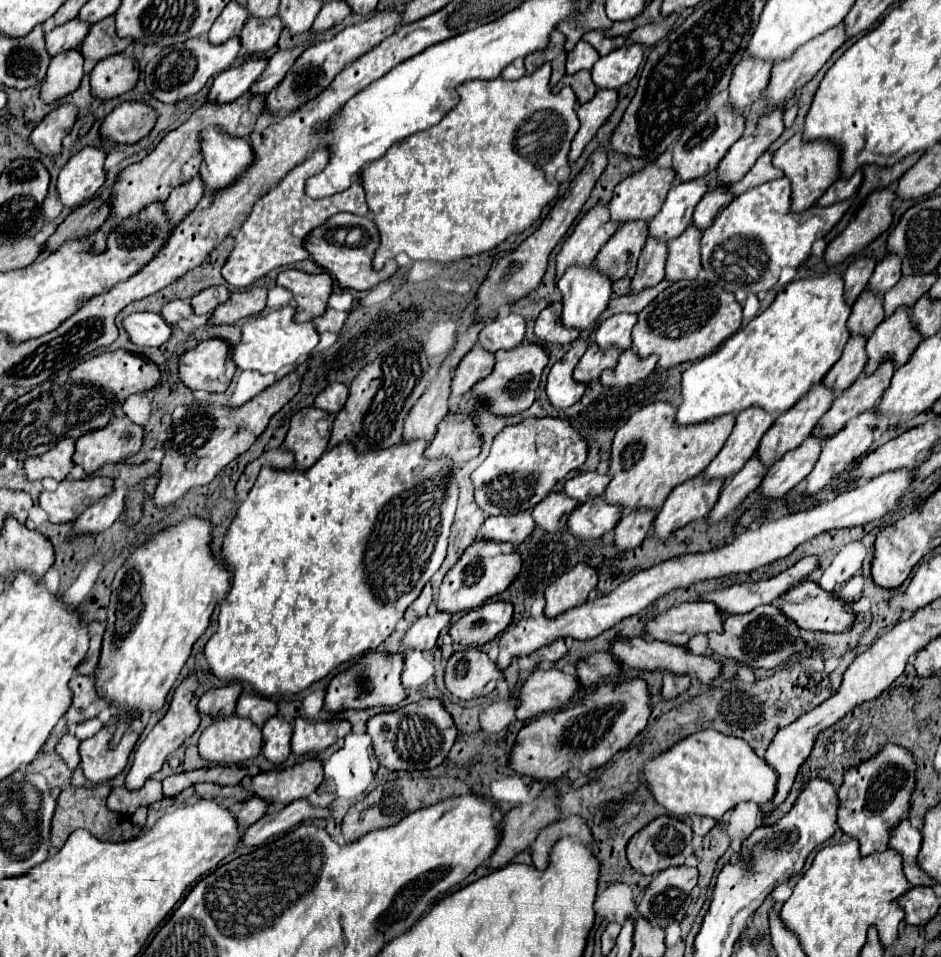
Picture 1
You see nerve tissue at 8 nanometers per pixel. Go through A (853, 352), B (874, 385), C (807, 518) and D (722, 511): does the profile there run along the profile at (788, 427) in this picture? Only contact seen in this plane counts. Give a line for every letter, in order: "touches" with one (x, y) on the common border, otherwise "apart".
A: touches (828, 387)
B: touches (830, 406)
C: apart
D: touches (760, 460)

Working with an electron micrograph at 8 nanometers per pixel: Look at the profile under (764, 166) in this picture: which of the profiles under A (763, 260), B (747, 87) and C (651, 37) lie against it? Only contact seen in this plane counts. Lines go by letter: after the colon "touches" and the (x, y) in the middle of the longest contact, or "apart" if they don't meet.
A: touches (758, 184)
B: apart
C: apart

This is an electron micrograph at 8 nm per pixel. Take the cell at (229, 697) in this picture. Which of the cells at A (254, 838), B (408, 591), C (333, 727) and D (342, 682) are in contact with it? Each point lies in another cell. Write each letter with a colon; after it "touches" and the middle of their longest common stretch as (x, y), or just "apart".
A: apart
B: touches (232, 681)
C: apart
D: apart

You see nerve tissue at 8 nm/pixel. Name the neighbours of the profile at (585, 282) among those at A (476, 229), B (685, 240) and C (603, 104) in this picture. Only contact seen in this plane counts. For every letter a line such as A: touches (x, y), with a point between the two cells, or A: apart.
A: apart
B: apart
C: apart

